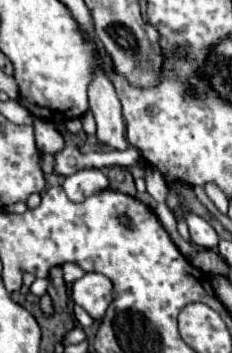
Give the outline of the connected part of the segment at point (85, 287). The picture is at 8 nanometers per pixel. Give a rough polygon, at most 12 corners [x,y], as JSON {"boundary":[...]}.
{"boundary":[[85,273],[71,297],[93,319],[113,301],[113,285],[101,273]]}

